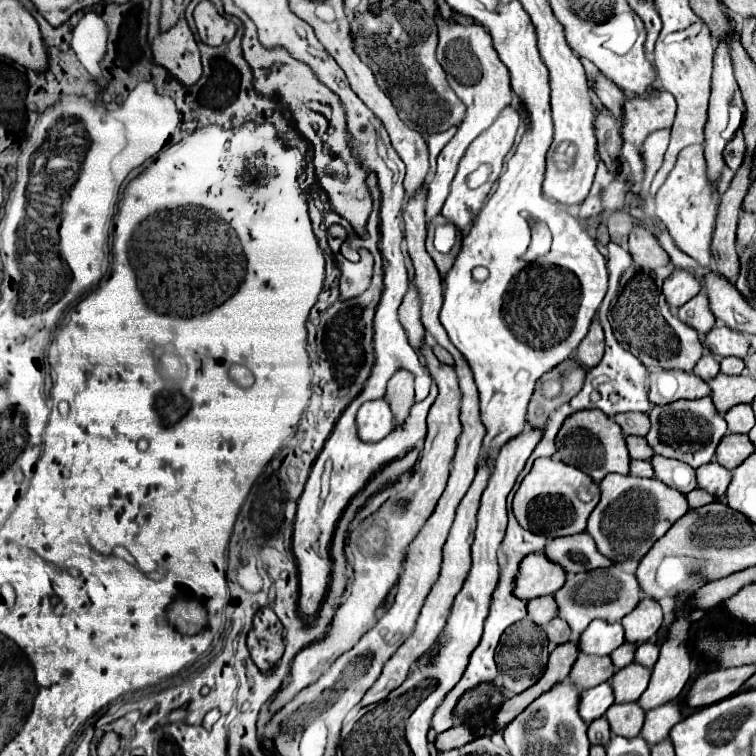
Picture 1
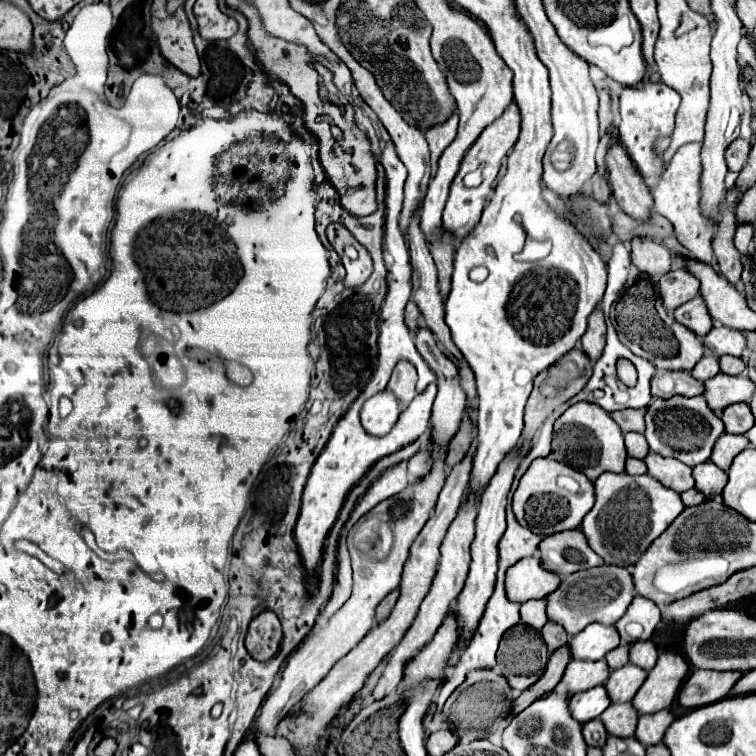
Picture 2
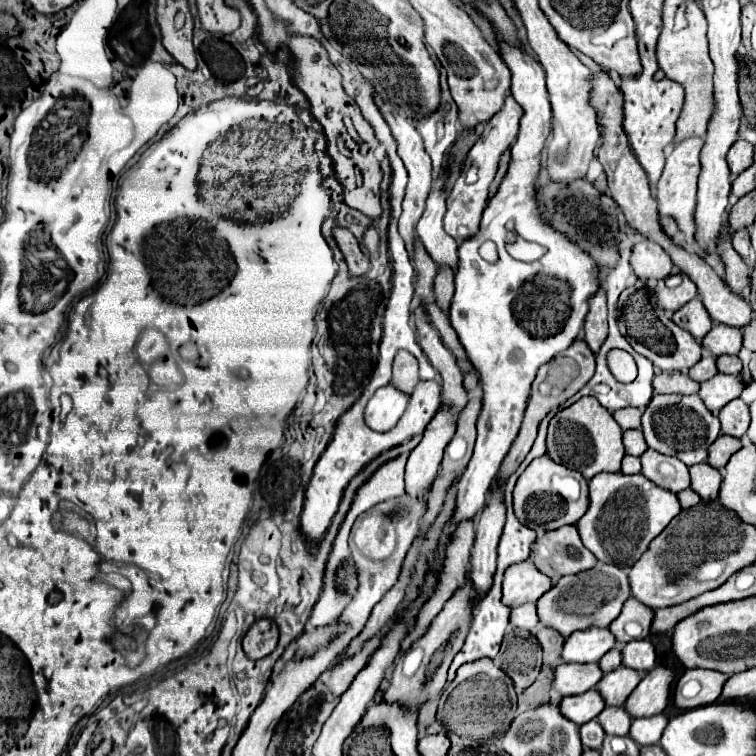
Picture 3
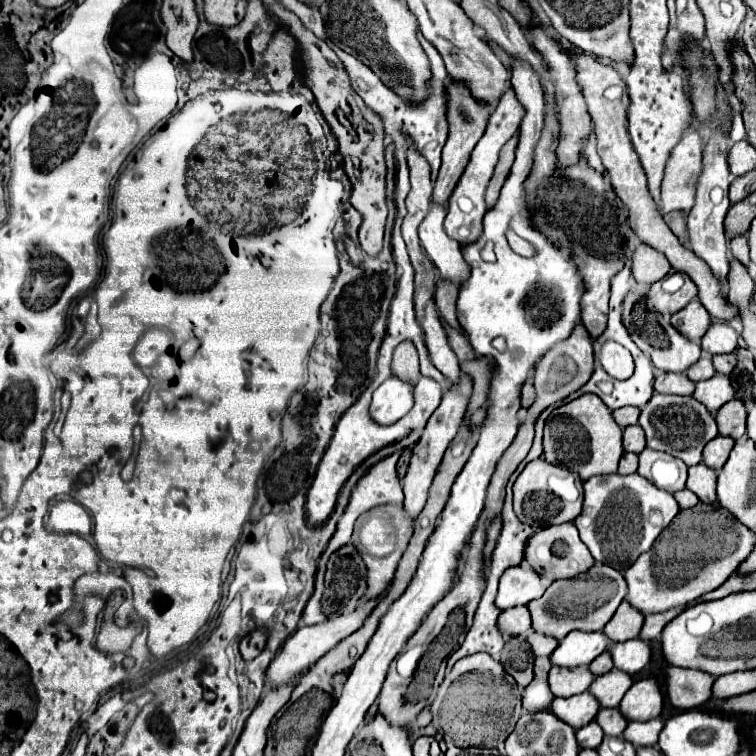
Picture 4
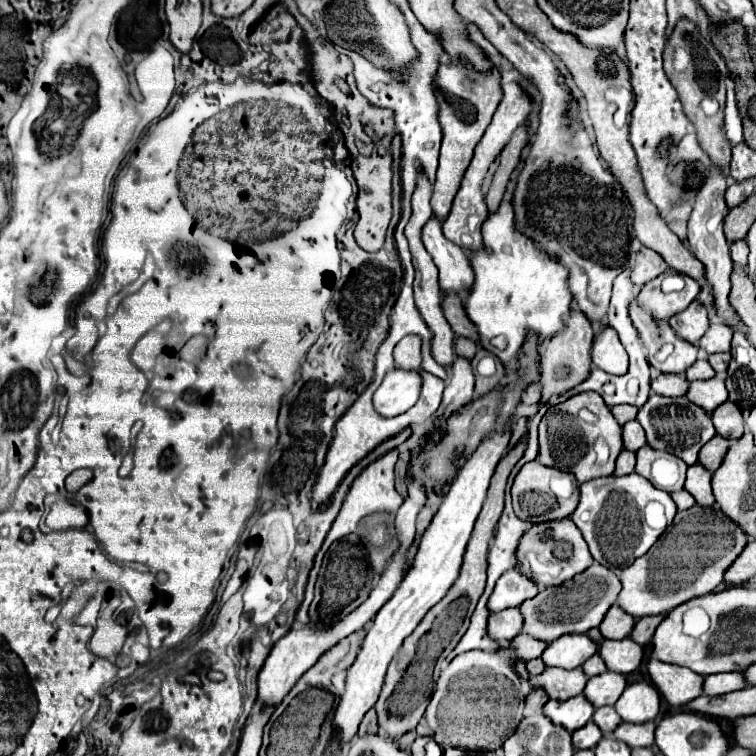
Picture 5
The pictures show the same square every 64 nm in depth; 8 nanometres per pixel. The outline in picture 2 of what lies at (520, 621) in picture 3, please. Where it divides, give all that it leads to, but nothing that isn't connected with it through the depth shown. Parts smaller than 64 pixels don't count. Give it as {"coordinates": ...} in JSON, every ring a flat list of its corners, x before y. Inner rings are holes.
{"coordinates":[[528,600,520,606,520,622,540,630,548,618,546,618,546,610,544,610,544,600]]}

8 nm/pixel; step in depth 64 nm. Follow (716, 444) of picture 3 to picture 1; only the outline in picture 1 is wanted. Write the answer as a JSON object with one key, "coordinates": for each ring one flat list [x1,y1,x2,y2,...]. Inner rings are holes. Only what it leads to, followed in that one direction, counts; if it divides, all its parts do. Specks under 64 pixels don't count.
{"coordinates":[[728,434,720,440,720,444,716,448,716,462,720,466,732,470,752,450,754,450,754,444,750,442,750,438,746,434]]}

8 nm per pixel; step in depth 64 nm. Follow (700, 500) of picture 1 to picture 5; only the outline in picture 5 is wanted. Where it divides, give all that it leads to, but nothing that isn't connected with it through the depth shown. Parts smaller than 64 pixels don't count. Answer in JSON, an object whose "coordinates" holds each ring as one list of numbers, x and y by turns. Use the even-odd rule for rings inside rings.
{"coordinates":[[686,490,672,492,670,496,672,496,674,504,678,506,678,510,688,510,688,508,692,508,692,506,694,506,694,498,692,498,692,496,690,496]]}

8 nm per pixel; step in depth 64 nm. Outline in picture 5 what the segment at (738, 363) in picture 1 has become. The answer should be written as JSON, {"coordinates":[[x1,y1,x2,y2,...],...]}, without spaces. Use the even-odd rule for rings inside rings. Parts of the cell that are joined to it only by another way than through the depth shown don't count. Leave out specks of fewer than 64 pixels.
{"coordinates":[[710,354,708,362,716,370,718,376,724,376,726,368,728,368,728,362,730,362,730,354]]}

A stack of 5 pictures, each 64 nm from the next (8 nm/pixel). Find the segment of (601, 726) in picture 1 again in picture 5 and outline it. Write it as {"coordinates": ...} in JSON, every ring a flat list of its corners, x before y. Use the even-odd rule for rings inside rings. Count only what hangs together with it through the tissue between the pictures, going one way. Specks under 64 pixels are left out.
{"coordinates":[[592,720,586,726,582,726,582,728,572,732,572,744,578,750,580,748,594,748,600,738,602,738,602,732,600,732,600,728]]}

